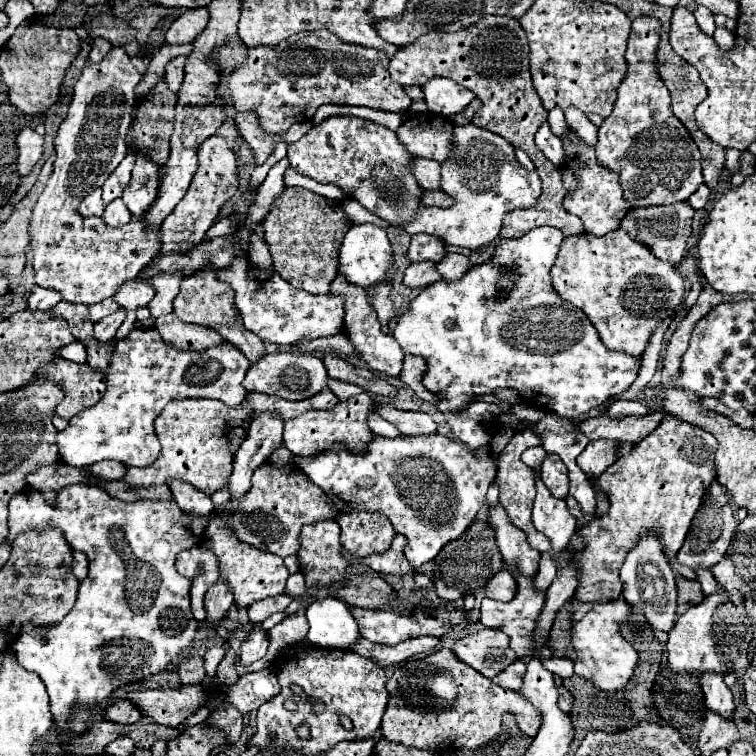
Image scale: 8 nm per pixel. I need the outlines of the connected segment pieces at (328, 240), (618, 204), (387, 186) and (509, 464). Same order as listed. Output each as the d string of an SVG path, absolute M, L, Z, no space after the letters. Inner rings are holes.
M285 188L283 194L277 200L279 206L275 206L267 218L263 220L263 230L265 230L265 242L269 244L269 252L273 256L273 266L285 278L293 288L307 290L309 294L327 294L329 284L337 274L337 254L341 248L341 242L345 238L345 232L349 230L351 222L347 220L341 202L339 200L327 200L319 194L313 194L305 188Z
M569 130L567 136L563 136L563 142L565 142L565 152L567 152L567 158L565 158L563 166L573 168L577 178L581 180L581 188L575 190L575 192L569 192L565 196L565 200L563 200L565 210L583 220L583 226L585 226L587 234L603 236L611 230L617 230L621 218L631 210L631 206L623 198L621 186L617 182L617 174L613 174L607 168L599 166L597 158L595 158L595 148L585 146L571 130Z
M333 116L313 126L299 142L287 148L291 168L315 178L321 184L335 184L345 190L345 196L357 200L371 214L387 220L399 232L405 230L405 222L411 222L421 208L421 194L425 190L417 186L413 178L415 156L403 150L401 140L393 130L367 122L355 116Z
M515 432L515 436L511 438L511 442L505 446L505 450L499 454L499 474L497 474L497 484L499 484L499 502L505 508L505 512L509 514L511 522L521 528L527 534L527 542L533 550L541 552L541 554L553 554L553 546L551 540L545 534L537 534L533 520L531 520L531 508L535 500L535 472L525 466L525 462L521 462L521 454L525 448L529 446L537 446L541 444L541 440L537 440L537 436L533 432Z

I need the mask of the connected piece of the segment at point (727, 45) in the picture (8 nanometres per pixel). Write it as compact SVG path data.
M717 28L713 38L715 38L715 42L719 44L719 48L723 52L731 52L735 48L735 36L729 30L725 30L725 28Z

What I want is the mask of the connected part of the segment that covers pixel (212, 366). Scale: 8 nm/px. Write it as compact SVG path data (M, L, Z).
M133 330L129 338L119 342L115 348L115 354L111 357L109 372L107 372L107 392L103 398L89 410L83 410L73 420L69 420L69 428L59 432L57 446L65 462L73 466L89 466L97 460L123 460L131 466L149 466L157 460L157 454L161 452L159 438L153 430L153 422L157 420L157 414L171 402L171 400L185 400L185 398L217 398L225 404L233 406L239 404L247 392L241 386L243 376L247 372L247 358L239 348L223 344L209 348L207 352L181 352L171 346L167 346L157 330L145 330L143 334Z

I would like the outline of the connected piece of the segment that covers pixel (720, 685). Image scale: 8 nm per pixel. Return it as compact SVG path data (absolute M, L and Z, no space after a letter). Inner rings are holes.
M703 674L701 686L703 686L707 708L717 714L723 714L723 718L733 718L735 700L733 700L729 686L723 682L723 676L721 674Z

